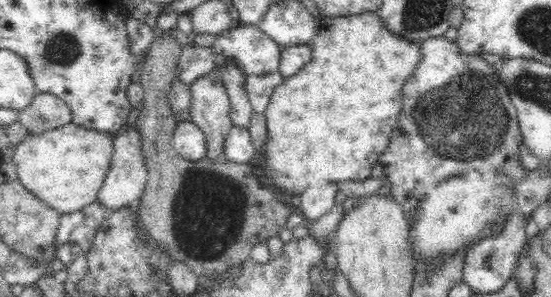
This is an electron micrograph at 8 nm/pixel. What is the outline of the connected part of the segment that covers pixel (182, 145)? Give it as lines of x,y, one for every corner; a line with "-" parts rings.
178,121
172,136
175,150
183,158
197,162
206,157
204,132
193,121

